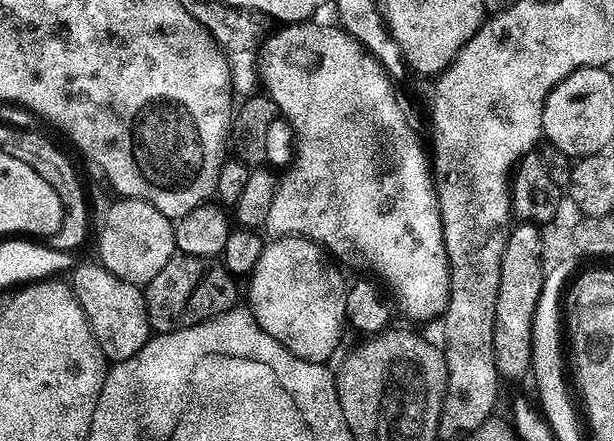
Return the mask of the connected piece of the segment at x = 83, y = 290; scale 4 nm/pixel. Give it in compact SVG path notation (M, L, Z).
M99 263L79 265L71 270L70 284L98 347L109 362L130 359L130 355L142 351L150 336L143 288L126 279L118 279L118 275Z

